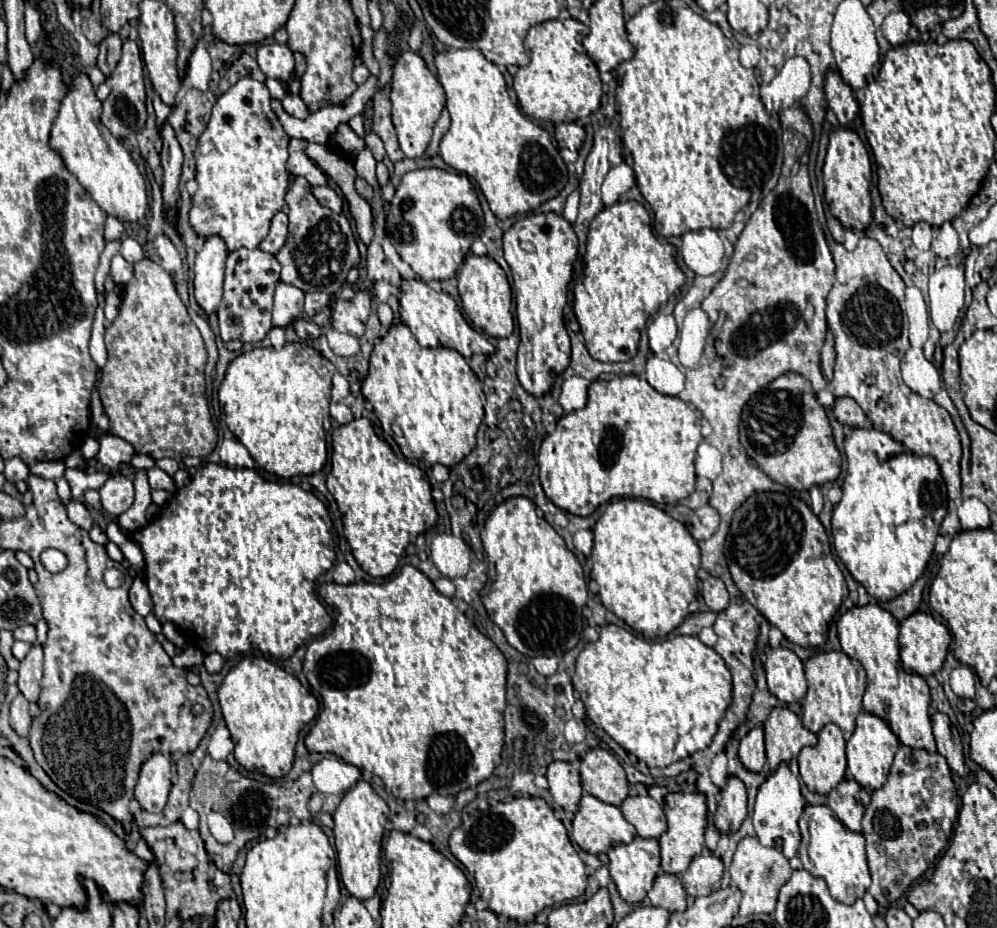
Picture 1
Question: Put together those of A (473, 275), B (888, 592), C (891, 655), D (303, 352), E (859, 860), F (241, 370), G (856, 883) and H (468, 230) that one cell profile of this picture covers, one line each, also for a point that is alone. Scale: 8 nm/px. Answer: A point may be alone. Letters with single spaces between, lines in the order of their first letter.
A
B
C
D F
E G
H

